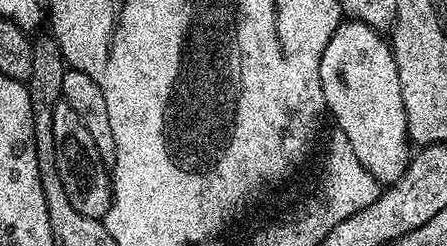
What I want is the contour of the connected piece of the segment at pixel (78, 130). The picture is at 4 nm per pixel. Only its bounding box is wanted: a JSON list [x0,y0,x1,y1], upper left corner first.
[52,101,114,219]

